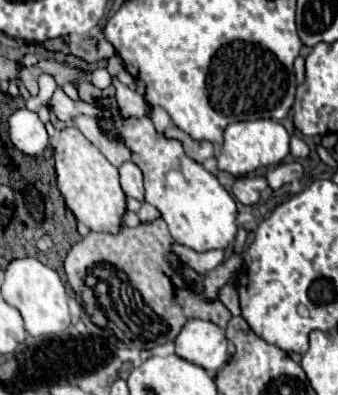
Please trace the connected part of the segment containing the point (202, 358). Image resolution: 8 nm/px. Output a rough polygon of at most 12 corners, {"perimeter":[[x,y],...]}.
{"perimeter":[[190,319],[176,355],[206,371],[228,363],[228,341],[214,323]]}

